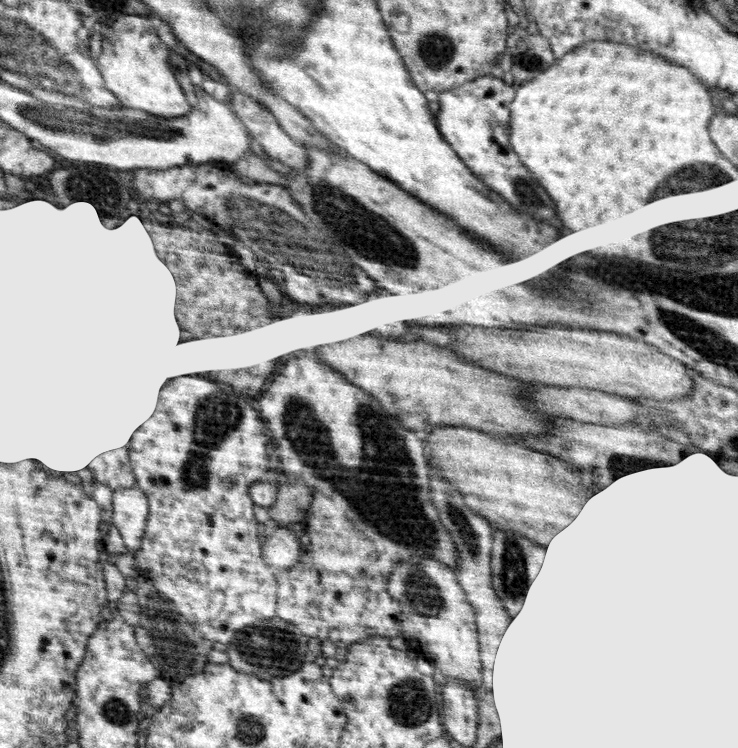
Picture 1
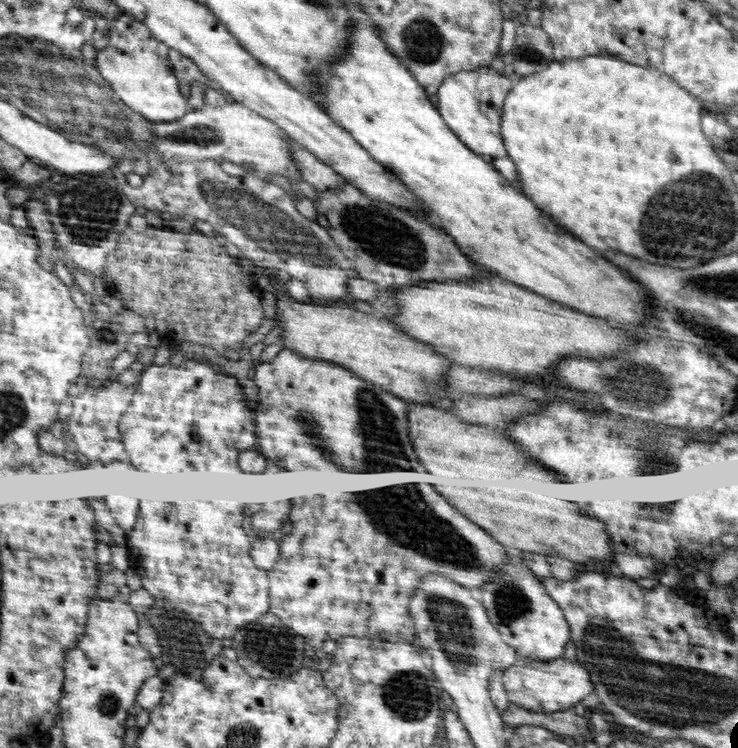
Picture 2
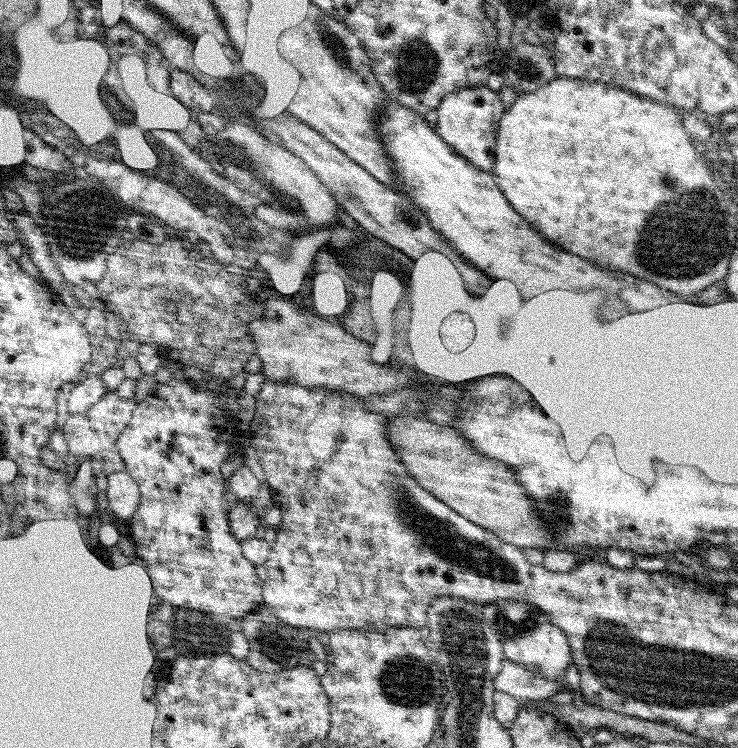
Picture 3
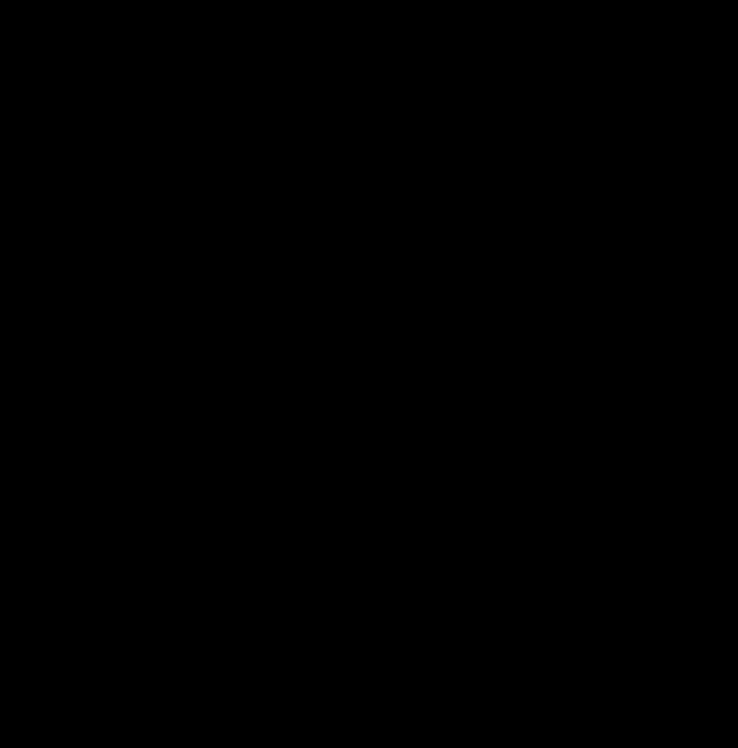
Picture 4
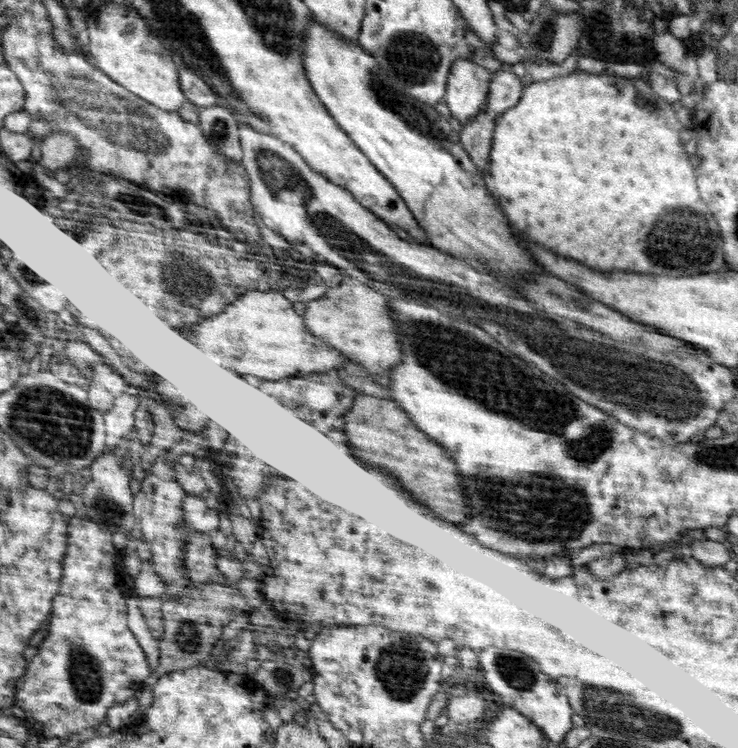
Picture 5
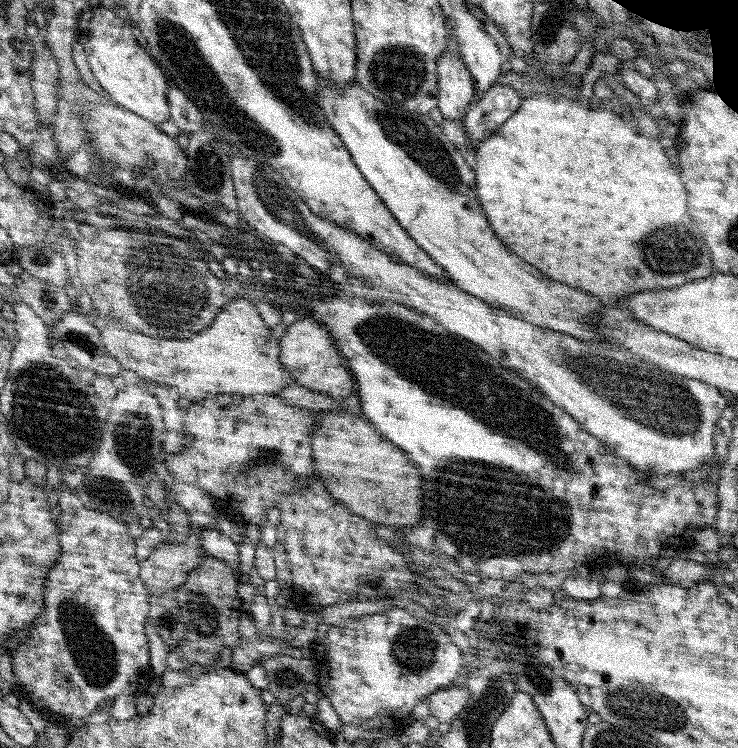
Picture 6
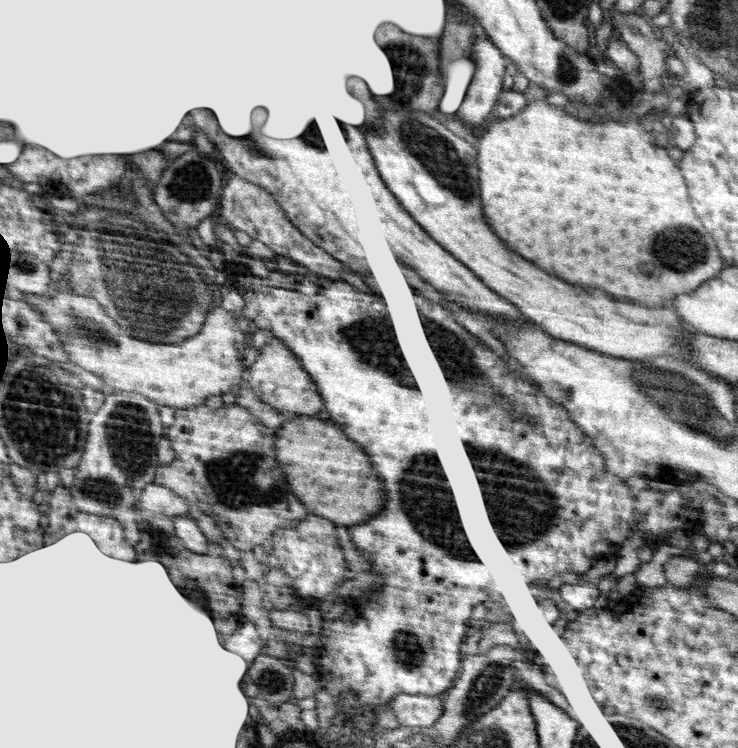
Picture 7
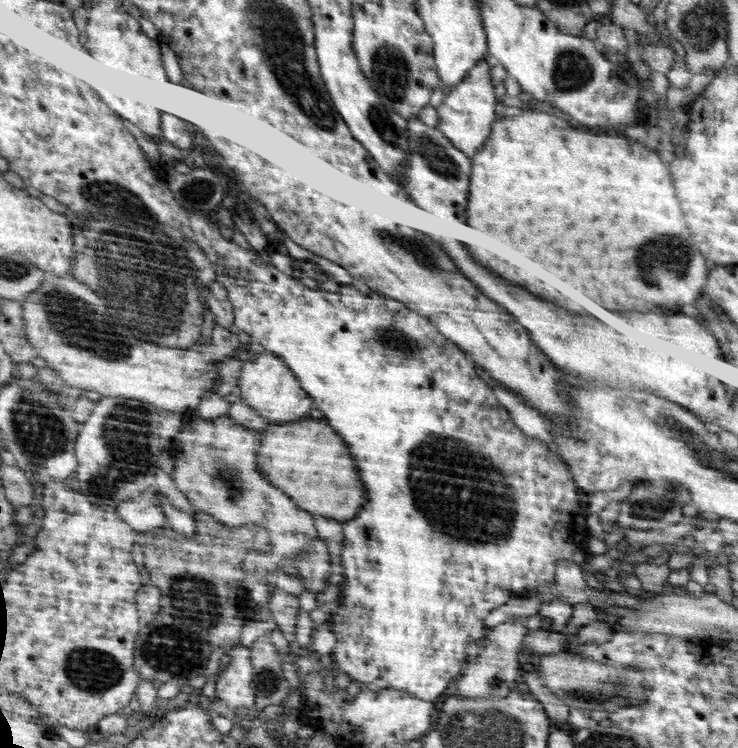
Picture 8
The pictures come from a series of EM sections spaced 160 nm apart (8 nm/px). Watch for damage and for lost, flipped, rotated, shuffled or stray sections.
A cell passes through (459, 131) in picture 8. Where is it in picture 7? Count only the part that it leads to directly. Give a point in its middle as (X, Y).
(479, 104)

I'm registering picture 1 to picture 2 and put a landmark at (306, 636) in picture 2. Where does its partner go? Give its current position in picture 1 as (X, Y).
(310, 641)

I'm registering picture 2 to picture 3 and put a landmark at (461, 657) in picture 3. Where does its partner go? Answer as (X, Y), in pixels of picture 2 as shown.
(461, 665)

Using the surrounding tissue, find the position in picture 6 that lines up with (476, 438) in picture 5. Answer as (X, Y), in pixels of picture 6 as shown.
(469, 448)

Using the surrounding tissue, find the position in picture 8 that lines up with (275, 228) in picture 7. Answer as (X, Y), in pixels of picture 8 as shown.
(279, 236)

